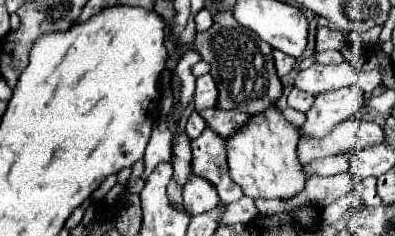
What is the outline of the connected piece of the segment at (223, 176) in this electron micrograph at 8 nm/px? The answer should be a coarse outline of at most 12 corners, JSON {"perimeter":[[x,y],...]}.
{"perimeter":[[211,128],[191,140],[193,174],[221,202],[243,196],[229,176],[227,140]]}

